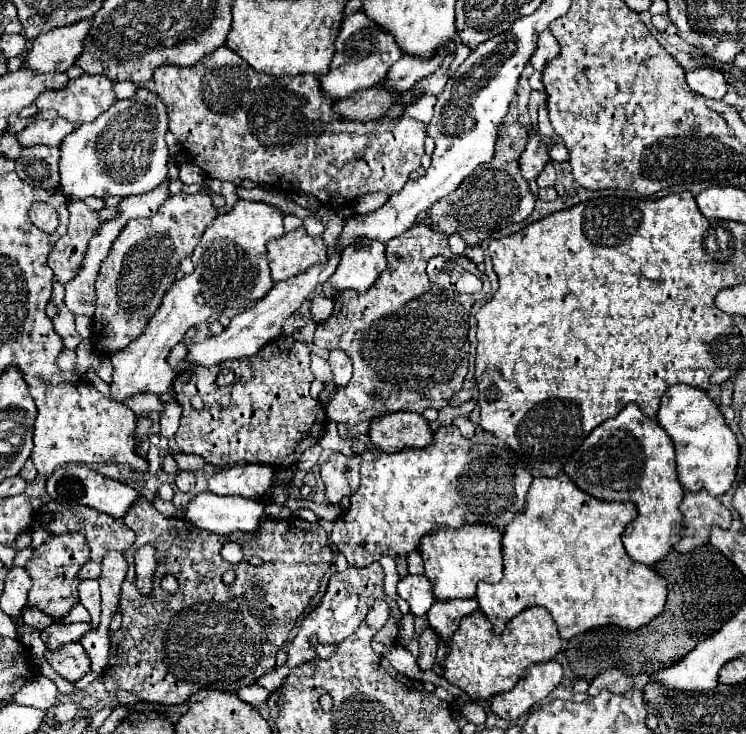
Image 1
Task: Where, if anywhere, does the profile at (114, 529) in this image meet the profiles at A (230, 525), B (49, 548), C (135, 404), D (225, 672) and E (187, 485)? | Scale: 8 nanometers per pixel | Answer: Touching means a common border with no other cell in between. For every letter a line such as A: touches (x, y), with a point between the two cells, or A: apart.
A: apart
B: touches (84, 541)
C: apart
D: touches (133, 532)
E: apart

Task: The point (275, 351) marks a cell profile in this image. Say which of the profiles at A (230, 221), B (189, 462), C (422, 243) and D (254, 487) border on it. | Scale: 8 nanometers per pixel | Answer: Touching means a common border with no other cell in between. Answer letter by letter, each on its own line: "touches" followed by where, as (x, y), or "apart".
A: touches (173, 381)
B: touches (194, 454)
C: touches (325, 414)
D: touches (251, 463)

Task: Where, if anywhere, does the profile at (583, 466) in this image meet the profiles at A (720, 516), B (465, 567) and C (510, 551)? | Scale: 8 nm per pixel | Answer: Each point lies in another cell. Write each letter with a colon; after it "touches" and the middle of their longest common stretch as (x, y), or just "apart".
A: touches (682, 521)
B: apart
C: touches (612, 501)

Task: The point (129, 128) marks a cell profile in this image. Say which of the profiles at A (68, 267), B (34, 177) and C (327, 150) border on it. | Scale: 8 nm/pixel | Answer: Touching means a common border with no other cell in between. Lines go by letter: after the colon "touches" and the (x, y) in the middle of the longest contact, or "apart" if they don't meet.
A: touches (76, 200)
B: touches (58, 168)
C: touches (165, 105)

